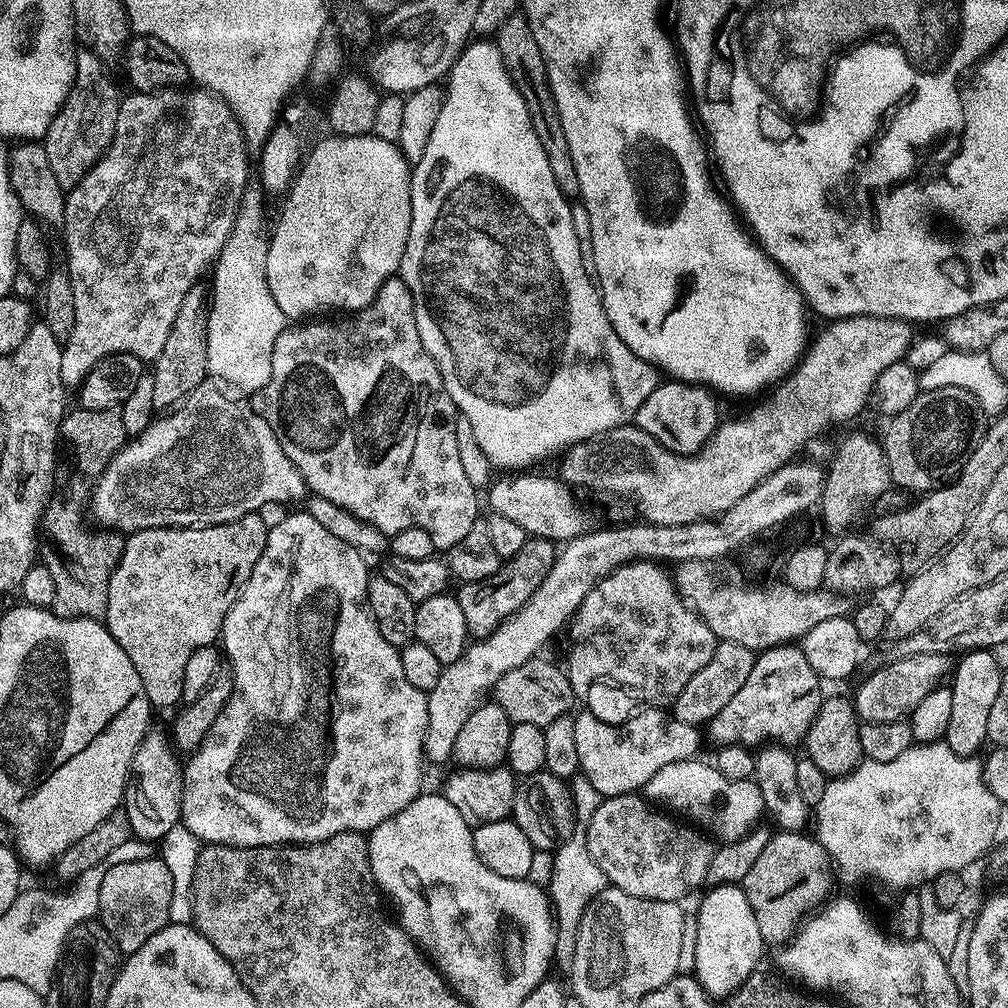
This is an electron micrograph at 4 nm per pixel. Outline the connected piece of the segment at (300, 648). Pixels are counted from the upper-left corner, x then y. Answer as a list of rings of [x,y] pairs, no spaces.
[[[308,510],[296,512],[285,520],[273,523],[268,530],[266,546],[268,552],[278,554],[278,544],[294,544],[290,550],[296,554],[296,570],[300,580],[294,582],[294,596],[300,598],[302,608],[256,608],[256,586],[262,586],[263,558],[260,558],[250,574],[250,578],[244,583],[244,589],[240,597],[230,606],[230,610],[224,615],[224,631],[222,633],[222,652],[232,663],[230,677],[233,690],[229,700],[222,706],[217,720],[205,734],[205,738],[189,755],[184,769],[184,789],[182,790],[182,806],[180,807],[180,819],[192,833],[205,845],[229,844],[231,847],[274,847],[299,846],[301,844],[316,844],[319,840],[330,838],[334,834],[343,832],[359,832],[367,834],[373,828],[377,828],[386,818],[397,816],[410,802],[414,802],[421,795],[420,779],[424,776],[424,739],[428,729],[428,694],[418,690],[418,686],[410,686],[406,679],[406,673],[402,671],[402,658],[400,649],[394,647],[378,630],[378,622],[368,605],[368,582],[370,571],[365,553],[348,545],[340,538],[330,534],[312,517]]]

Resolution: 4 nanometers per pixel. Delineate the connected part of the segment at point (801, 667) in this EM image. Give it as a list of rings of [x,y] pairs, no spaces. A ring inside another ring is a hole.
[[[795,643],[768,648],[757,655],[754,670],[750,670],[750,678],[746,678],[742,690],[738,690],[738,694],[718,710],[716,717],[708,721],[707,739],[709,736],[716,746],[743,744],[749,750],[767,744],[799,745],[807,736],[820,704],[826,699],[825,693],[820,693],[820,684],[822,677],[810,662],[806,662],[804,652]]]

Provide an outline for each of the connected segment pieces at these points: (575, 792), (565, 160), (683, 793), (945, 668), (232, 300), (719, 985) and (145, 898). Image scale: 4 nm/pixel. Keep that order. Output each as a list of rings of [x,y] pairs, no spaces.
[[[583,774],[574,776],[570,782],[572,804],[576,811],[576,824],[573,832],[559,848],[555,849],[551,880],[548,885],[549,899],[553,906],[556,921],[556,938],[554,946],[553,967],[564,976],[571,975],[574,964],[574,951],[577,945],[578,928],[581,925],[582,914],[593,899],[609,887],[608,879],[602,868],[590,857],[586,846],[586,834],[594,811],[601,805],[603,796],[598,794]]]
[[[517,14],[508,18],[496,31],[494,42],[502,54],[506,74],[510,74],[510,82],[514,82],[518,94],[522,94],[526,102],[526,110],[530,110],[530,122],[542,141],[542,150],[546,150],[546,159],[550,161],[550,170],[554,174],[554,182],[558,182],[558,190],[569,198],[579,197],[578,170],[574,170],[574,158],[570,158],[570,146],[566,146],[566,133],[562,130],[562,118],[558,118],[558,106],[550,90],[546,62],[542,58],[542,50],[538,50],[538,42],[534,39],[534,30],[530,30],[527,16]]]
[[[700,758],[662,766],[662,770],[658,770],[658,774],[644,784],[642,795],[645,800],[669,813],[680,814],[676,812],[684,811],[693,825],[707,830],[720,842],[740,840],[747,836],[761,823],[760,816],[765,815],[762,790],[758,790],[755,780],[725,778],[718,774],[715,763],[703,764]]]
[[[942,652],[934,654],[914,654],[913,656],[902,656],[892,658],[889,664],[881,666],[877,672],[872,672],[860,684],[860,689],[854,695],[856,715],[865,724],[870,722],[894,722],[907,717],[930,694],[938,687],[941,687],[940,680],[949,675],[950,660]]]
[[[249,178],[242,190],[238,210],[234,214],[234,226],[230,226],[230,238],[222,246],[214,261],[216,273],[212,276],[210,307],[208,308],[208,371],[217,381],[225,380],[240,392],[263,393],[266,382],[270,382],[270,362],[274,354],[274,342],[286,327],[286,317],[278,310],[274,294],[266,282],[266,254],[269,237],[264,232],[264,185],[259,179]]]
[[[718,884],[707,891],[700,900],[700,909],[694,913],[694,975],[709,996],[727,998],[757,971],[759,964],[756,963],[766,951],[766,945],[762,934],[758,934],[758,921],[740,884]]]
[[[159,858],[122,862],[110,866],[102,878],[102,886],[98,886],[98,919],[102,927],[110,933],[116,943],[116,951],[121,954],[137,952],[158,930],[162,930],[171,921],[170,898],[174,894],[174,882],[170,878],[170,870],[166,870],[166,862]]]

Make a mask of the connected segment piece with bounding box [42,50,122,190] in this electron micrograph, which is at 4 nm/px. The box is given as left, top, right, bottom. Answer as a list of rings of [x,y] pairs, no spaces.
[[[77,51],[72,89],[54,122],[50,122],[50,130],[44,135],[42,143],[46,158],[50,158],[54,178],[58,178],[66,190],[75,186],[112,145],[122,92],[116,89],[108,68],[109,65],[94,53]]]

